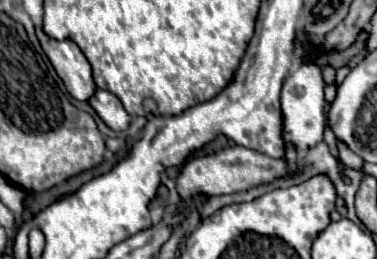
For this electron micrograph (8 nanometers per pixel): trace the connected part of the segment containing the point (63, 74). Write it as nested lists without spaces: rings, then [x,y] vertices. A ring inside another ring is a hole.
[[[37,27],[37,39],[43,51],[47,53],[51,65],[55,67],[57,75],[63,79],[67,91],[77,101],[89,101],[95,95],[97,85],[93,81],[91,65],[87,57],[81,53],[81,49],[69,39],[57,41],[47,37],[41,27]]]

